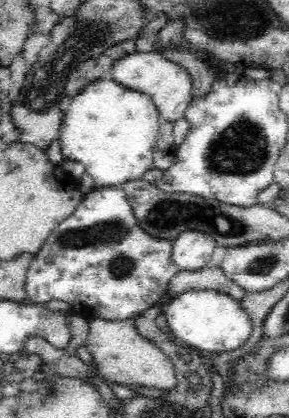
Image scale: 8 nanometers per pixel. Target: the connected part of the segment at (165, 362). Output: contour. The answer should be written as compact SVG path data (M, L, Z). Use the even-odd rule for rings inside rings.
M105 319L89 320L86 340L87 349L93 355L99 375L113 383L119 385L137 383L141 387L154 387L159 390L169 390L176 383L171 360L155 343L137 332L133 319L121 323Z

